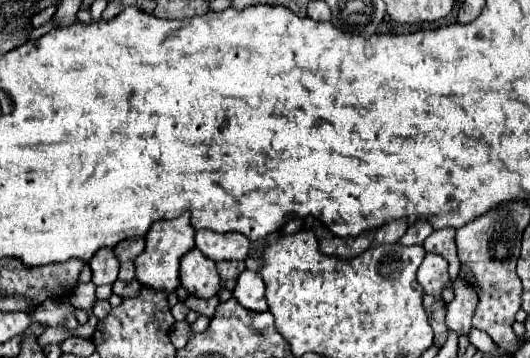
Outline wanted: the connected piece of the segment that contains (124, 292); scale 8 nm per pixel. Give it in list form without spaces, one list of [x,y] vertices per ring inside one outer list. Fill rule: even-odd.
[[[134,279],[134,281],[130,281],[130,283],[116,281],[116,283],[112,285],[112,289],[114,289],[114,293],[116,293],[118,297],[128,299],[128,297],[132,297],[132,295],[138,295],[138,293],[140,293],[140,283],[138,283],[136,279]]]

